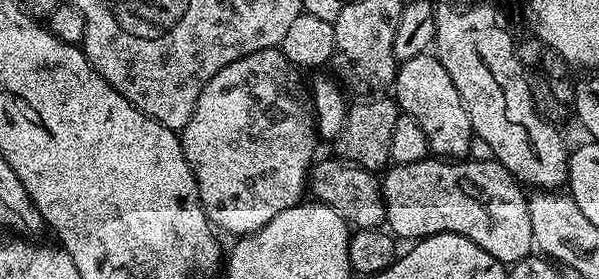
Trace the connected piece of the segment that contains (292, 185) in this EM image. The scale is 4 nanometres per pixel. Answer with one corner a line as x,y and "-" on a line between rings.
277,48
272,50
260,50
251,56
237,58
231,64
227,64
227,68
223,68
219,72
215,72
215,76
211,76
207,88
203,88
203,92
195,104
195,112
191,112
191,120
187,120
187,124
179,132
183,156
187,158
187,164
191,168
191,172
197,181
201,206
205,209
205,215
209,217
210,223
212,223
218,231
226,230
227,233
233,234
232,236
254,234
256,230
261,230
267,224
271,224
271,220
275,220
275,216
279,216
279,212
298,205
298,203
306,197
311,167
315,162
313,149
316,148
317,142
319,143
319,135
313,121
311,94
307,89
306,83
305,86
301,83
300,76
302,77
298,67
292,66
290,62
283,57
280,49

